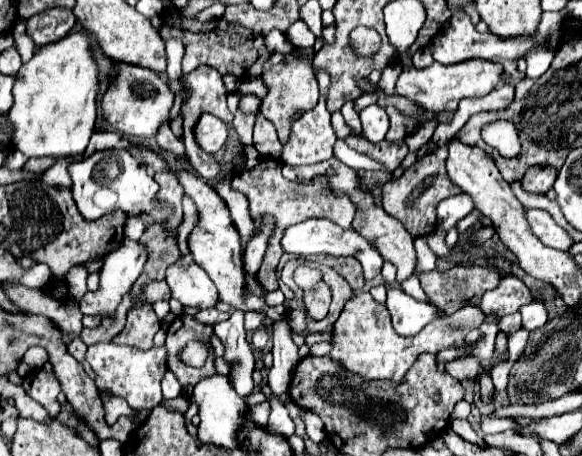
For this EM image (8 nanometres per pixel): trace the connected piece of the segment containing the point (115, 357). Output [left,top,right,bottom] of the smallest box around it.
[87,344,167,412]

